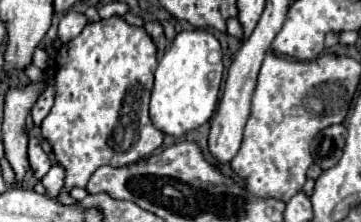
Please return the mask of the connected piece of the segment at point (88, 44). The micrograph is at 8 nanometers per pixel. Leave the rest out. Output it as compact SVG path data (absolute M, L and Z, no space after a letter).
M123 17L101 19L87 23L79 37L57 51L55 59L55 103L49 115L41 123L43 137L51 143L57 163L65 169L65 181L59 203L75 205L69 191L75 187L85 188L89 177L101 167L125 167L143 157L149 157L163 145L165 133L155 129L149 119L149 95L153 89L153 73L157 69L157 49L143 27L129 25Z

